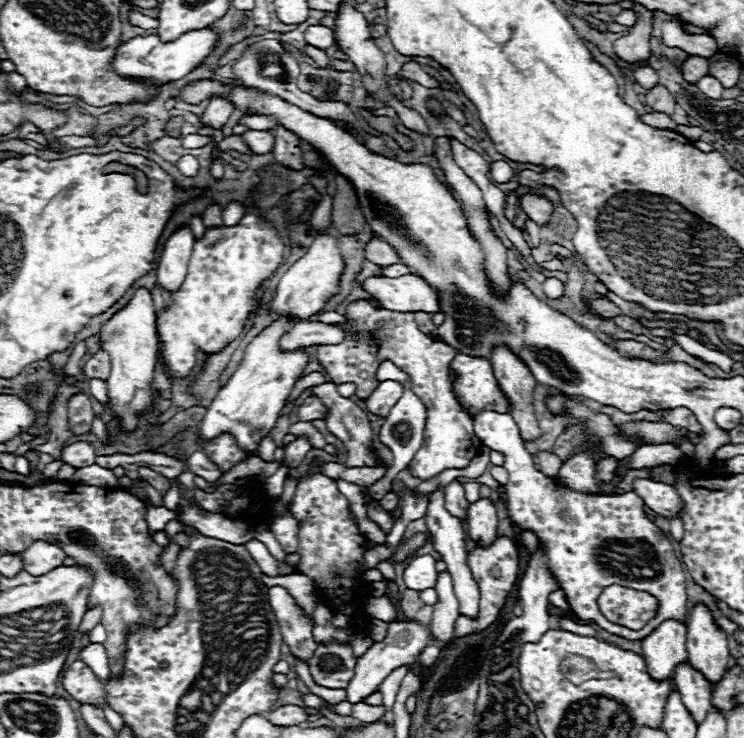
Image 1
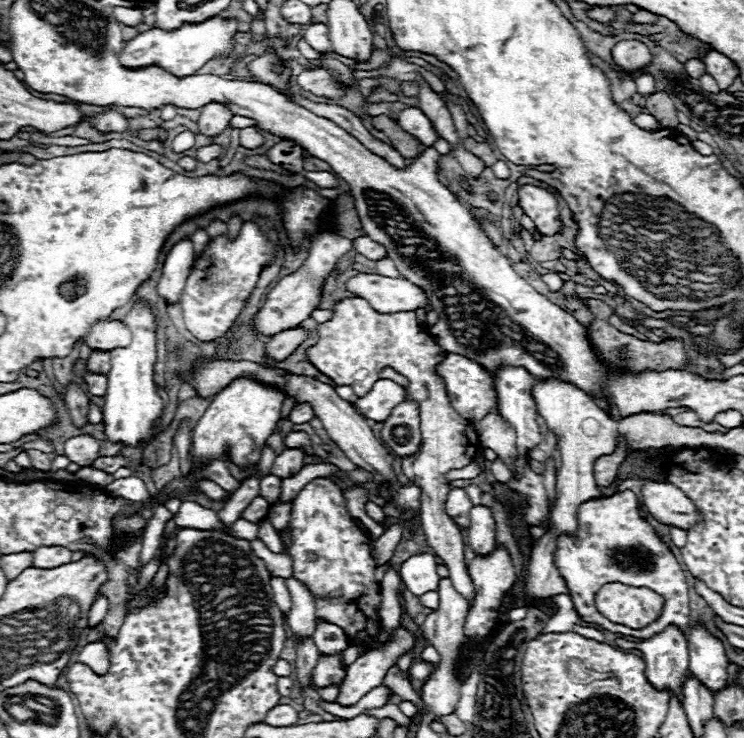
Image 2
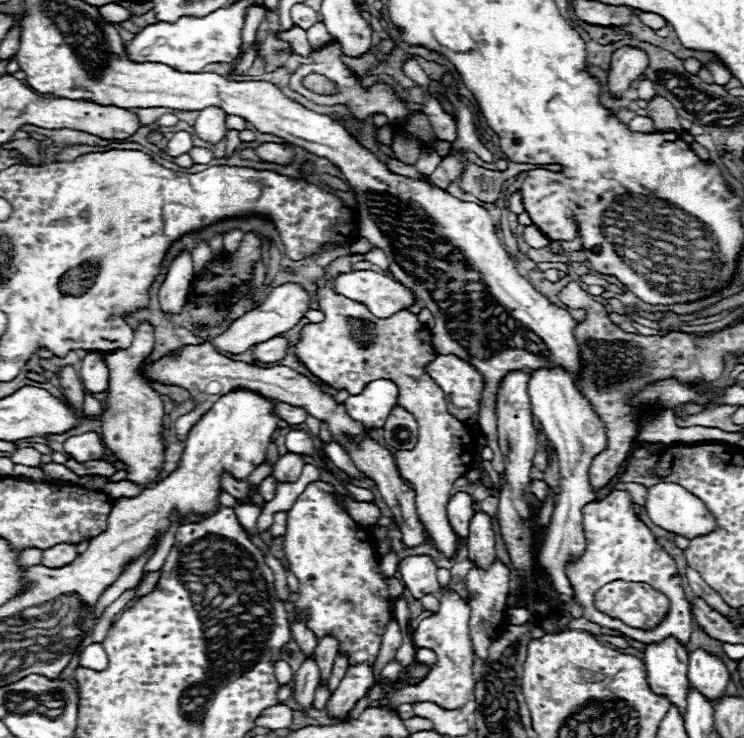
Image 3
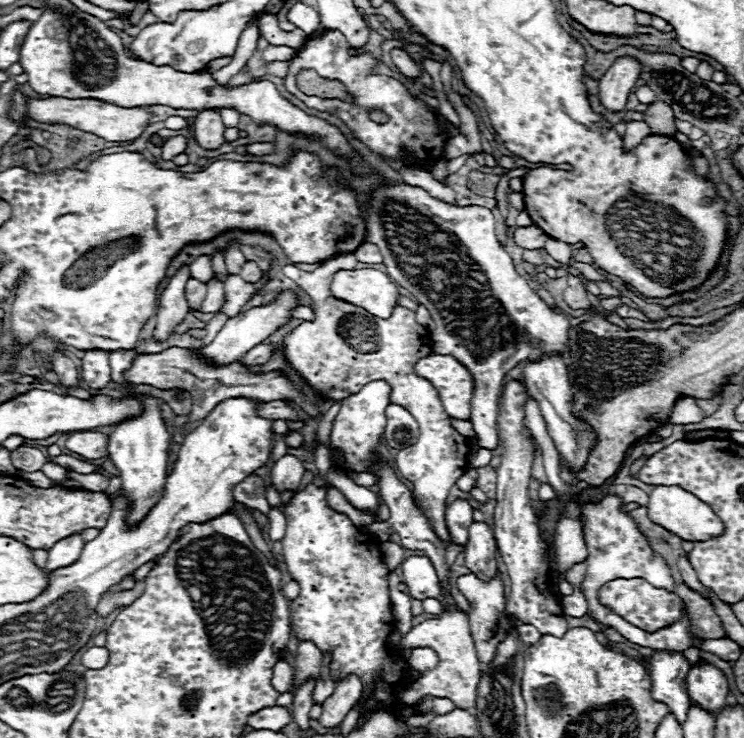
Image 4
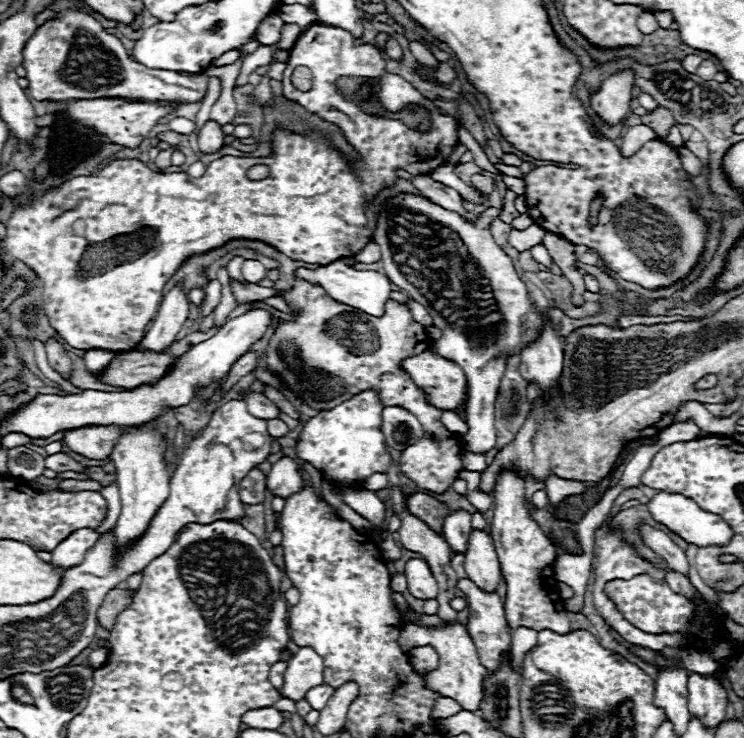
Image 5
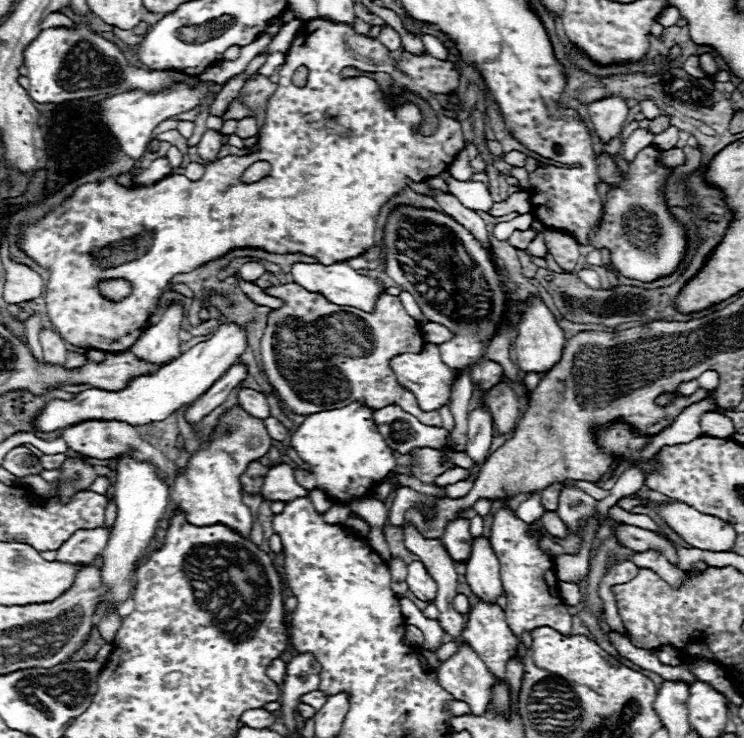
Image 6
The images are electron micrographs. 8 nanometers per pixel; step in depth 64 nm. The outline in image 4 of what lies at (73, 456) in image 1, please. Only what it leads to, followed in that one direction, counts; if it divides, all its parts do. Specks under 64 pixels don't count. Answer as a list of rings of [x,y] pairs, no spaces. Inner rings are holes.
[[[98,430],[74,432],[66,440],[66,448],[88,460],[98,460],[108,456],[108,436]]]

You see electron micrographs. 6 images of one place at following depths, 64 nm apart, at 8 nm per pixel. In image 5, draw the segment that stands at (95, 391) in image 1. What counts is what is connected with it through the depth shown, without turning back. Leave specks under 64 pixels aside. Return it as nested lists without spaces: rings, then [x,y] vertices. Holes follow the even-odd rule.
[[[88,350],[84,360],[86,360],[86,368],[90,374],[100,372],[104,366],[108,366],[108,362],[112,360],[114,352],[106,352],[106,350]]]

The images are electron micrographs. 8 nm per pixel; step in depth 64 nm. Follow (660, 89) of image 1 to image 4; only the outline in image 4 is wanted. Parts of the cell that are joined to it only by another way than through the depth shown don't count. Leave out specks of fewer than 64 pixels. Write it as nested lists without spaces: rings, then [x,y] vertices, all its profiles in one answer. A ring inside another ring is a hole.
[[[664,102],[650,104],[648,110],[642,114],[642,120],[646,120],[646,124],[650,124],[650,128],[654,128],[654,134],[672,136],[676,132],[674,112]]]

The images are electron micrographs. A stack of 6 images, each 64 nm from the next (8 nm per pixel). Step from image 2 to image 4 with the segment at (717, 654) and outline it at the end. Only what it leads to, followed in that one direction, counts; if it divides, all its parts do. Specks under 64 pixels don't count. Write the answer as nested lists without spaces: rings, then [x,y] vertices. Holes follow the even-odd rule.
[[[712,664],[690,668],[686,684],[692,704],[706,708],[706,712],[710,712],[712,716],[718,716],[718,712],[722,712],[722,704],[726,704],[728,696],[728,682],[718,668],[714,668]]]

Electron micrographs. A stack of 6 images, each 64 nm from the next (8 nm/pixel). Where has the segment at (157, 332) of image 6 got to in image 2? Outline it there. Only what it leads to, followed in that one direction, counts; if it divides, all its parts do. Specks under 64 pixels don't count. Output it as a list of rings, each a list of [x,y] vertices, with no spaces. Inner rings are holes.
[[[182,240],[168,252],[162,268],[162,278],[158,282],[158,294],[166,304],[176,304],[180,300],[192,266],[194,266],[192,242]]]

